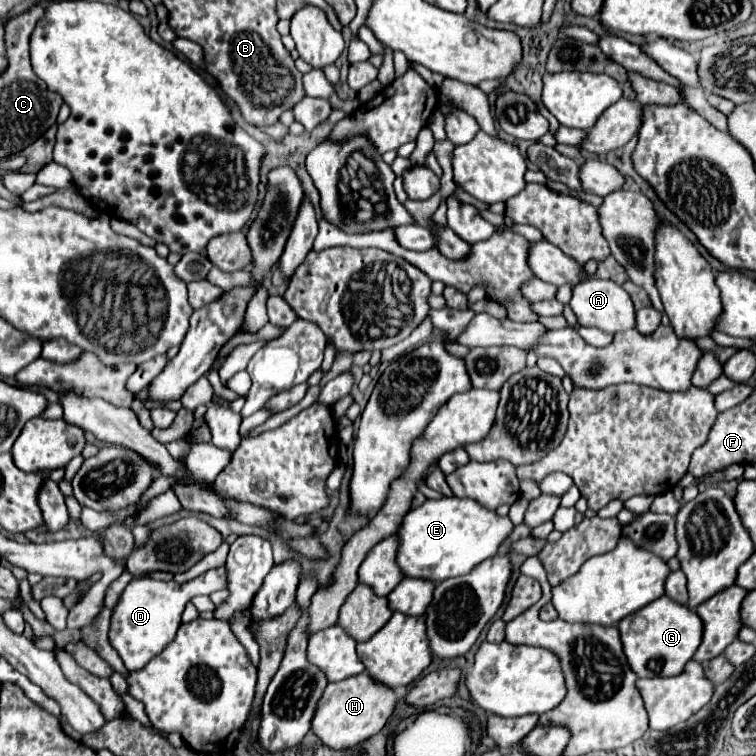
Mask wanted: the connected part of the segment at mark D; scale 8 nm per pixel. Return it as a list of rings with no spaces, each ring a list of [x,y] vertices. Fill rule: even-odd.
[[[223,566],[209,570],[185,584],[177,584],[175,580],[171,582],[157,582],[145,576],[135,576],[135,580],[125,588],[121,594],[113,618],[111,618],[111,630],[109,630],[109,640],[111,646],[119,652],[121,660],[125,660],[127,670],[139,670],[143,668],[167,642],[171,642],[177,634],[177,628],[181,624],[181,612],[185,604],[199,594],[211,594],[217,590],[223,590],[227,580],[223,574]]]

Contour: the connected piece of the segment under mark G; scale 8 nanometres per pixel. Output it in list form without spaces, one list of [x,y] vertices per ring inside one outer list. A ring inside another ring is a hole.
[[[661,596],[655,602],[647,604],[643,610],[637,610],[635,614],[623,618],[619,632],[629,666],[639,678],[677,676],[683,672],[685,664],[693,658],[695,650],[701,644],[703,622],[695,610],[671,600],[669,596]]]

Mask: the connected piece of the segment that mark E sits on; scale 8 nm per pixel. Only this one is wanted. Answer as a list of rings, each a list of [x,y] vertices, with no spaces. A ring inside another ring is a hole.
[[[439,498],[425,500],[421,508],[407,512],[399,528],[399,554],[397,562],[409,578],[447,580],[471,572],[477,564],[497,556],[499,546],[511,534],[513,522],[509,516],[499,516],[495,510],[471,498]]]

